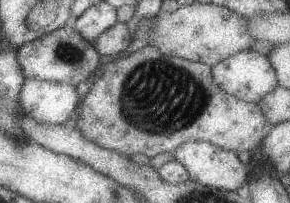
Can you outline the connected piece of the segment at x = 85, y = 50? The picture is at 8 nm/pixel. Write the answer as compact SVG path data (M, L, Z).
M67 26L23 44L16 50L16 54L17 64L23 72L24 79L35 78L74 87L84 82L95 70L100 56L91 43L86 42L77 32Z

